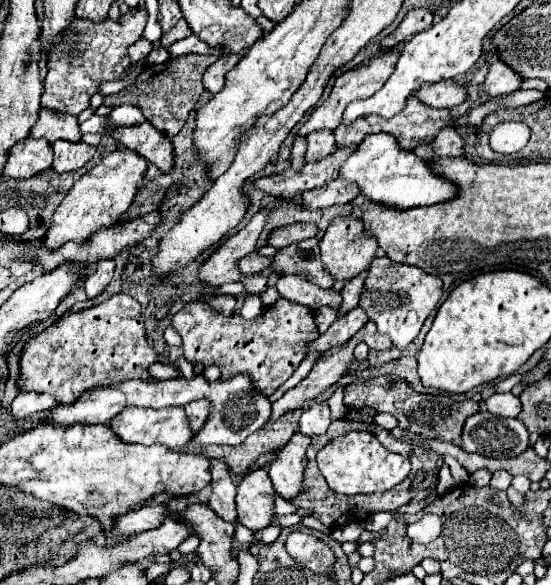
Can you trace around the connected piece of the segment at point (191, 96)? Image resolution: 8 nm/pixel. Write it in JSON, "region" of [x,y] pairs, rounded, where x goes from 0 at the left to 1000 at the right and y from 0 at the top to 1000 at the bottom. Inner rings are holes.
{"region":[[[341,91],[341,94],[327,97],[327,118],[305,118],[301,111],[269,111],[265,118],[254,121],[243,145],[221,152],[218,159],[192,162],[189,179],[203,183],[203,186],[214,179],[225,179],[225,176],[247,179],[279,217],[287,217],[290,224],[316,234],[334,217],[341,197],[356,183],[356,173],[363,169],[363,162],[370,156],[367,128],[381,115],[385,104],[392,104],[392,97],[385,97],[385,94]]]}

